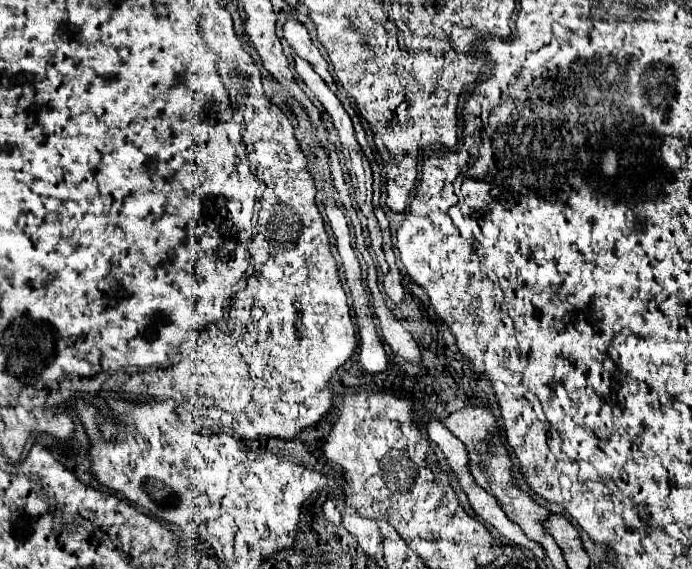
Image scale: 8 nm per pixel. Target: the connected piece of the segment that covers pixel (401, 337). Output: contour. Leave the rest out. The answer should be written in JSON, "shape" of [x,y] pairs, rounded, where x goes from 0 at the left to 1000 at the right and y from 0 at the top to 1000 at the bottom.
{"shape":[[[539,464],[533,467],[533,478],[530,478],[530,503],[533,503],[536,520],[539,520],[539,541],[542,541],[542,555],[548,559],[553,598],[565,608],[565,615],[574,626],[582,626],[591,636],[605,636],[608,633],[605,608],[597,598],[597,591],[591,587],[591,580],[585,580],[579,573],[579,566],[568,555],[568,548],[559,541],[556,524],[545,503],[545,475]]]}

